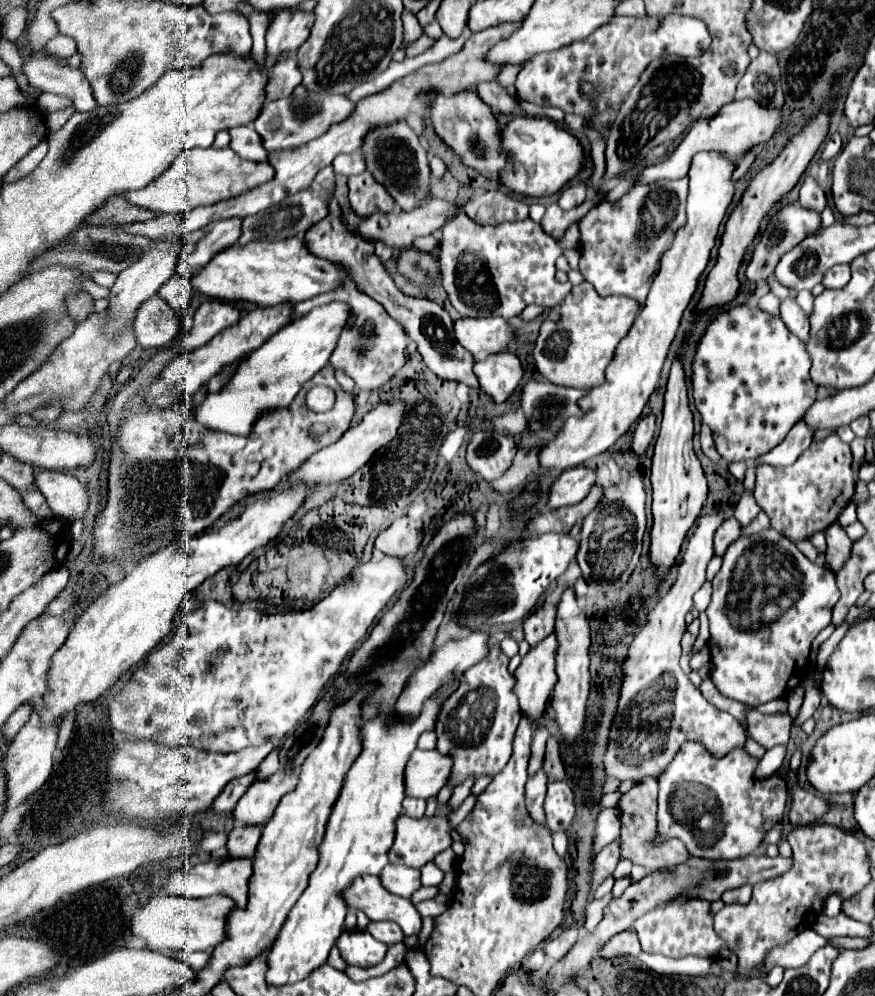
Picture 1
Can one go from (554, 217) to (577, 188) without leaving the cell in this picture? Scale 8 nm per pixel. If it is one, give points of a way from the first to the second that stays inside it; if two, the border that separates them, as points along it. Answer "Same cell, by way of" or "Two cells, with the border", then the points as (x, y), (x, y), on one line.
Two cells, with the border (555, 200), (560, 209), (571, 211), (572, 209), (577, 209), (589, 198)

